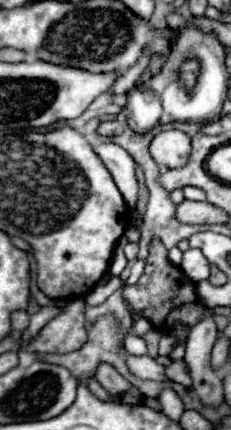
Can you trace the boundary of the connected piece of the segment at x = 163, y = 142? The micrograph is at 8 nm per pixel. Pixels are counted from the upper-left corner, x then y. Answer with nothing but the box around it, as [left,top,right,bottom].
[149,129,191,169]

